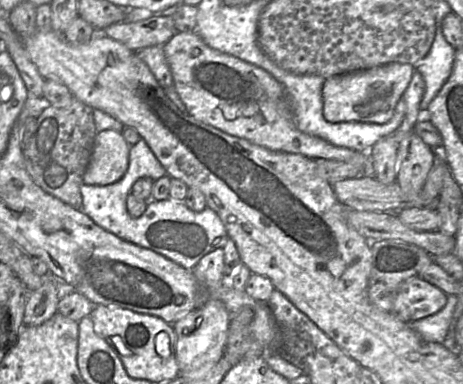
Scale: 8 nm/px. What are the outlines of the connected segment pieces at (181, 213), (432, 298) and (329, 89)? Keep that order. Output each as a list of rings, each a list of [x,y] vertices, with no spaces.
[[[141,138],[130,146],[128,168],[120,180],[105,186],[80,186],[81,209],[104,230],[127,242],[150,249],[187,270],[192,270],[203,256],[215,249],[223,248],[229,236],[219,216],[209,207],[201,212],[194,212],[183,201],[170,198],[148,201],[145,212],[139,218],[132,218],[127,211],[126,200],[133,184],[140,178],[148,177],[156,181],[162,176],[166,176],[166,170]]]
[[[417,275],[402,283],[391,312],[411,323],[437,313],[446,303],[447,295],[441,289]]]
[[[395,62],[327,78],[322,89],[324,118],[332,123],[388,122],[407,89],[414,70],[415,67],[410,64]]]

